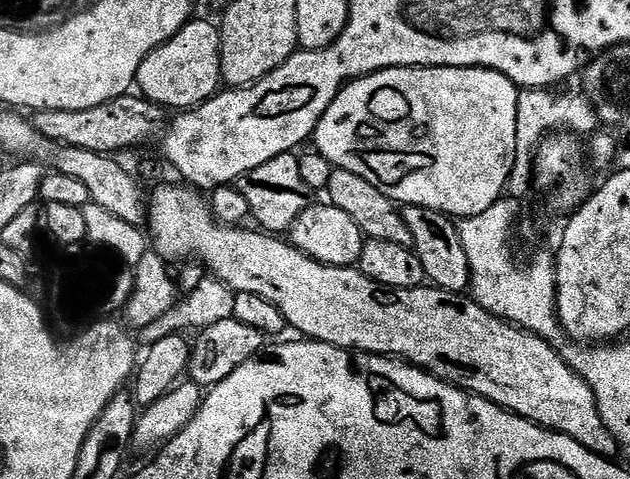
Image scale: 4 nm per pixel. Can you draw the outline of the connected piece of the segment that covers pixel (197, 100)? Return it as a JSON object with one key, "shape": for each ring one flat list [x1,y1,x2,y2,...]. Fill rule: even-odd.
{"shape":[[197,17,143,60,139,65,135,87,144,98,162,109,192,109,201,106,206,99,212,99,222,83,221,33,218,24]]}

